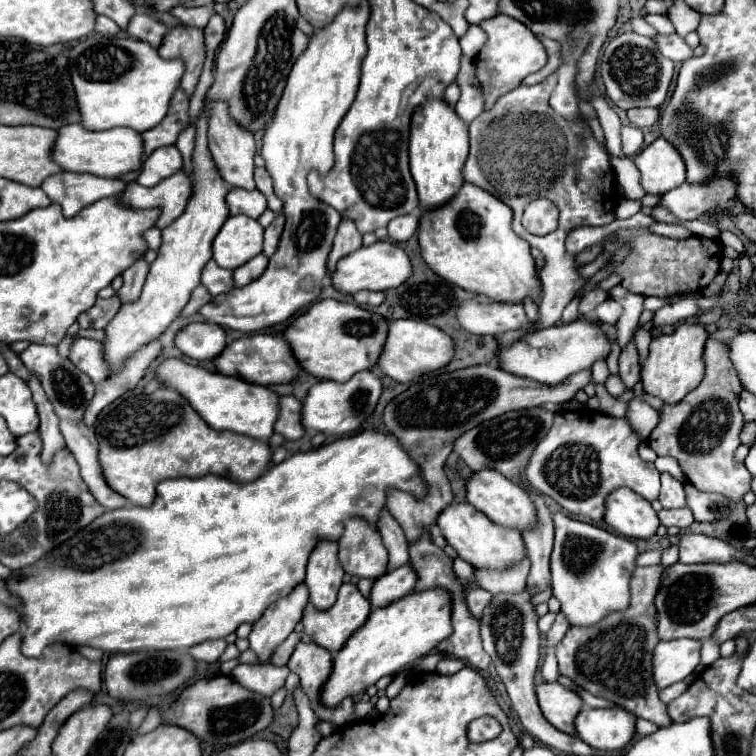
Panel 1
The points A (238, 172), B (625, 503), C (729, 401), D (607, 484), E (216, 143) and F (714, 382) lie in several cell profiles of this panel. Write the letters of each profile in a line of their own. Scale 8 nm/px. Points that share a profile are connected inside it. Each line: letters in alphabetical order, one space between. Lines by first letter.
A E
B
C F
D

